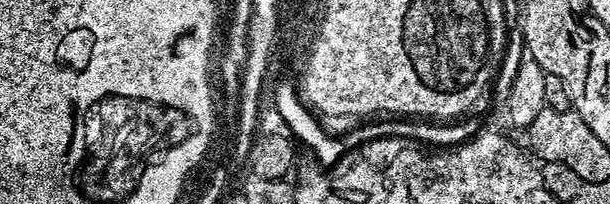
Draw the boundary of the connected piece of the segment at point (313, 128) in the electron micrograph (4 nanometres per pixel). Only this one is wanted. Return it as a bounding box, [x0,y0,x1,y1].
[271,81,478,167]

